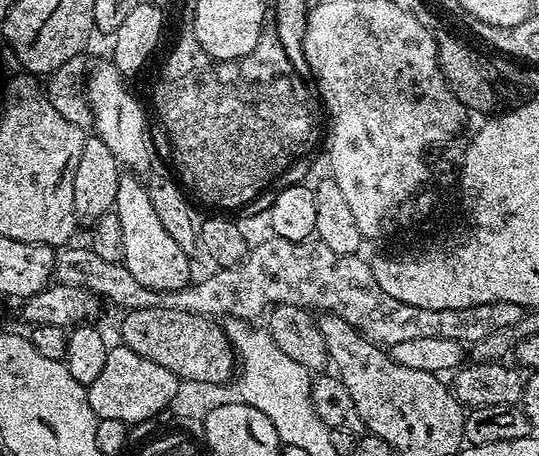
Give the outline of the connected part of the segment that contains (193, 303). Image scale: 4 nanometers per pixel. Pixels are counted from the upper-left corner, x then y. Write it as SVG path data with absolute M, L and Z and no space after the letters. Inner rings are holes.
M273 236L267 243L262 243L248 250L245 260L240 265L233 268L218 268L210 277L205 277L202 281L194 280L188 285L184 285L179 291L170 293L160 293L154 289L143 287L131 271L127 271L124 263L119 261L108 261L102 259L100 255L95 255L92 247L85 249L73 249L74 247L65 247L56 254L53 263L53 272L56 280L62 285L71 287L83 287L87 291L96 293L98 297L109 301L113 305L118 305L121 311L131 309L146 309L147 307L163 307L164 309L174 309L175 311L191 311L192 313L203 313L206 317L221 319L226 317L243 317L246 319L257 319L257 317L266 312L270 306L281 304L295 304L308 307L318 314L337 313L339 319L351 323L351 327L359 329L367 340L375 345L388 347L395 343L404 343L406 339L419 339L421 337L430 337L439 335L443 339L455 339L462 343L472 343L483 339L483 335L491 335L491 331L499 331L503 327L511 327L519 323L523 309L522 306L511 303L510 301L496 301L495 303L483 303L482 305L472 305L471 307L459 307L458 309L428 309L427 307L411 307L399 299L391 299L379 283L375 283L373 266L367 260L364 261L361 255L348 253L347 255L338 255L331 251L321 241L310 239L308 241L288 241L282 237Z

